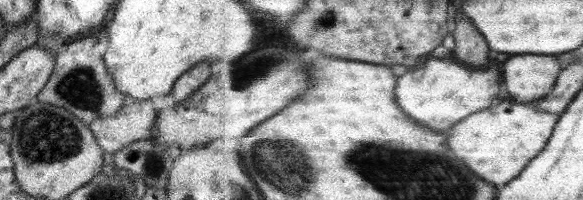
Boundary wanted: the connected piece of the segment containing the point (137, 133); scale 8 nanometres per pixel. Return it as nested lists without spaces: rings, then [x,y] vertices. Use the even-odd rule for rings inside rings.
[[[144,100],[122,105],[122,108],[112,117],[98,117],[88,127],[95,135],[98,146],[103,148],[107,156],[111,156],[131,142],[151,138],[156,119],[157,111],[152,107],[152,100]]]

